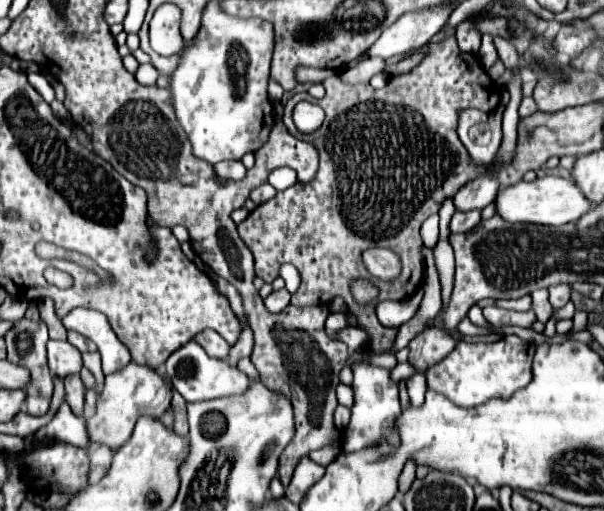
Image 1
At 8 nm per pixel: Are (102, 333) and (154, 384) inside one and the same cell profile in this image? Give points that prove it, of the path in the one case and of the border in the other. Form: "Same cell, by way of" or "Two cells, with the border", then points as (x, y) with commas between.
Two cells, with the border (105, 375), (109, 375), (115, 373), (116, 371), (119, 371), (120, 369), (122, 369), (122, 367), (125, 367), (132, 360)

